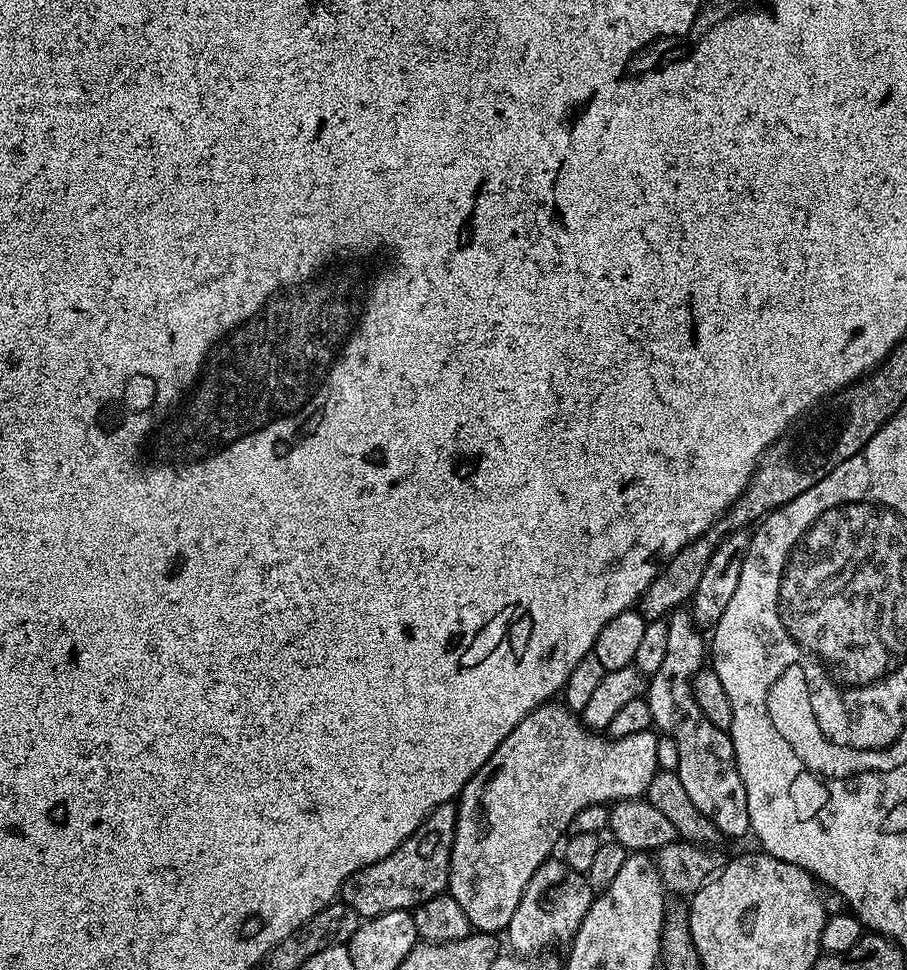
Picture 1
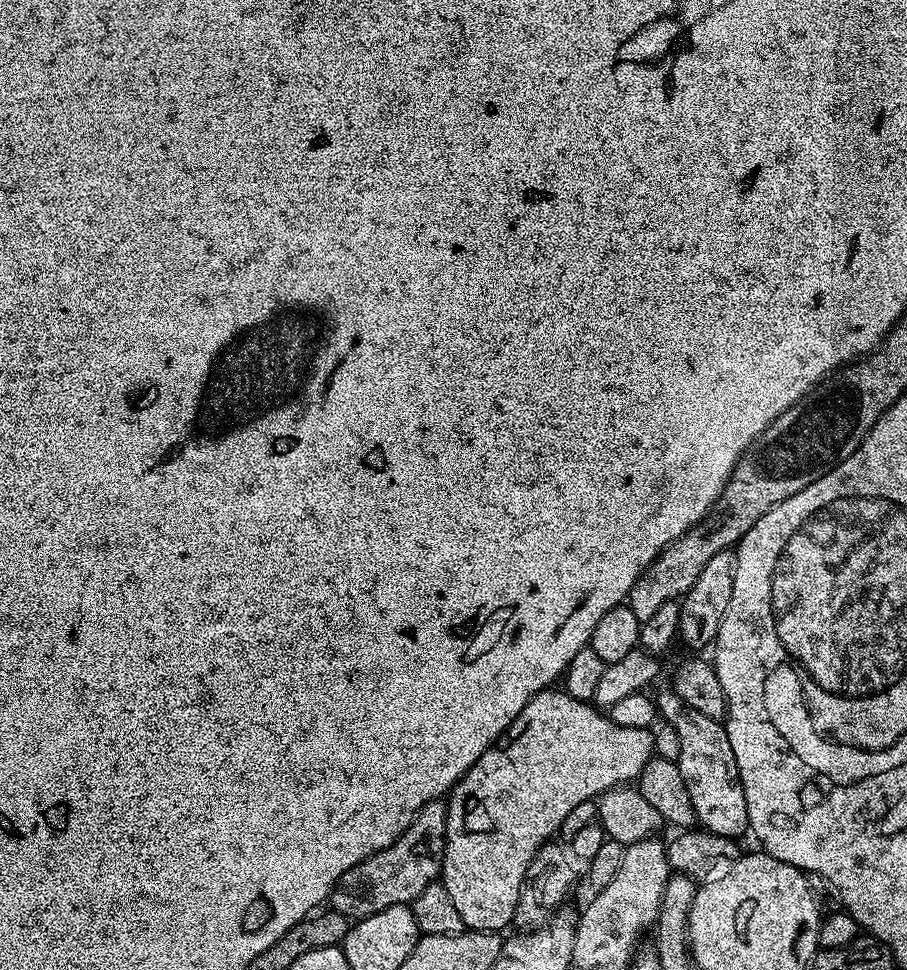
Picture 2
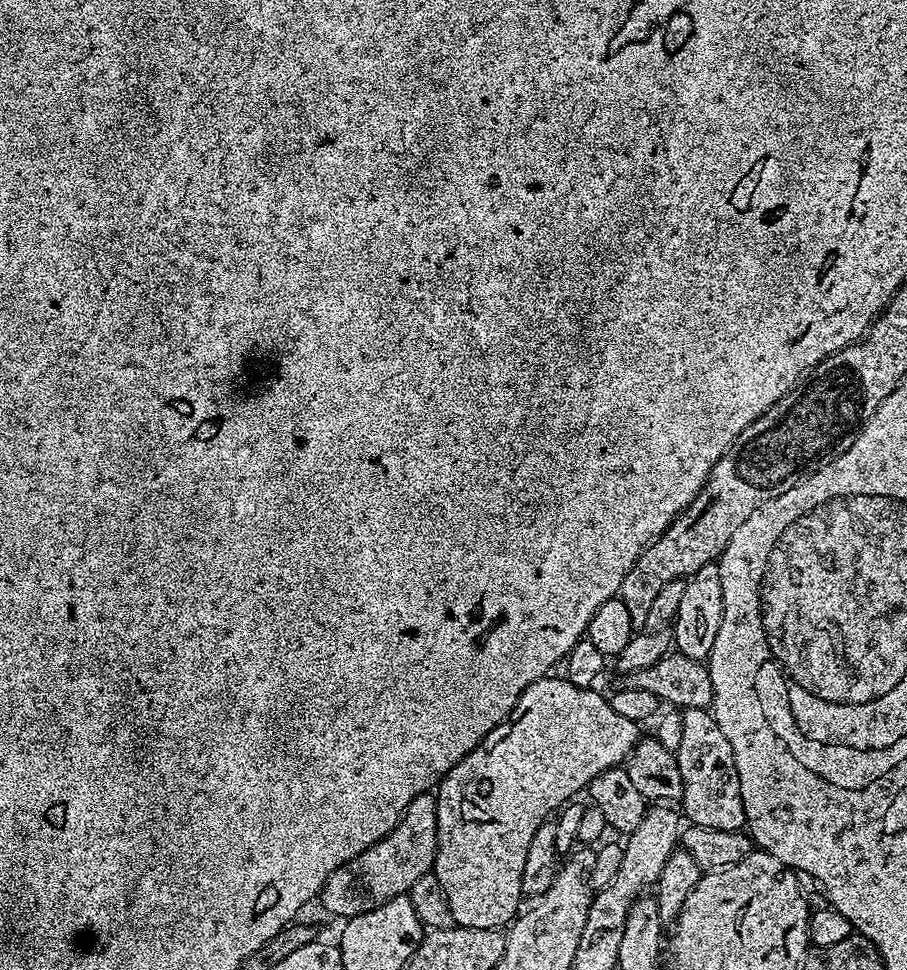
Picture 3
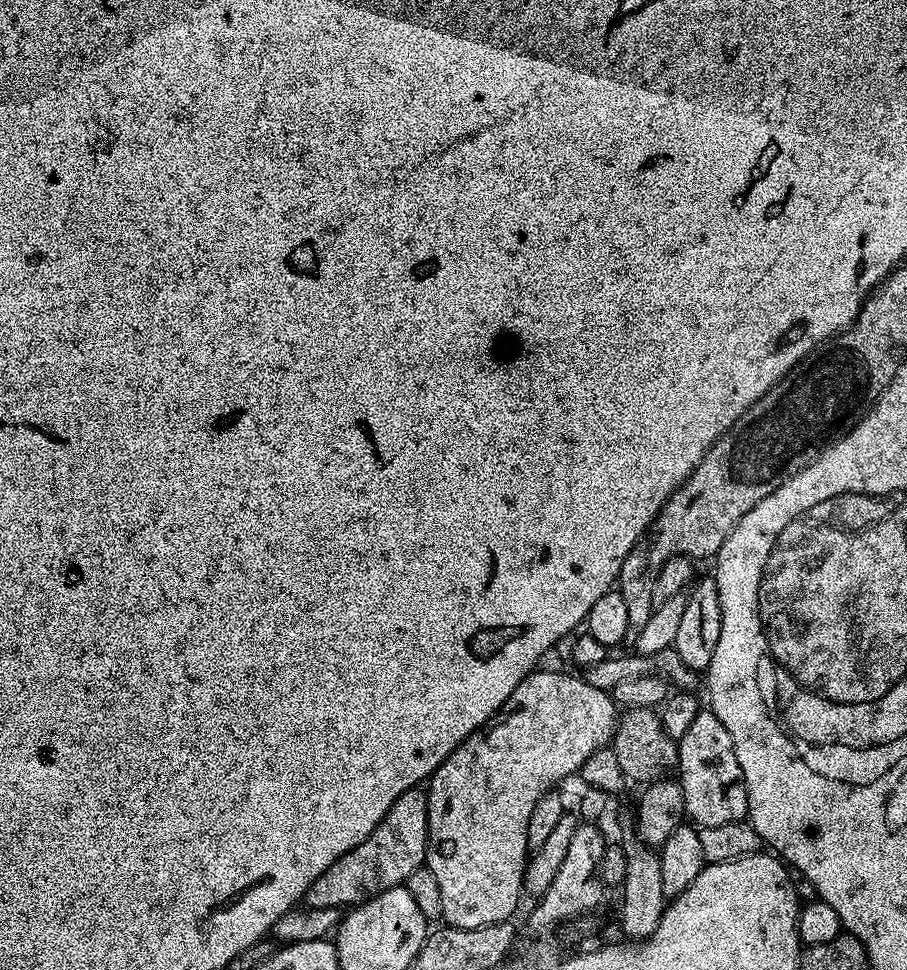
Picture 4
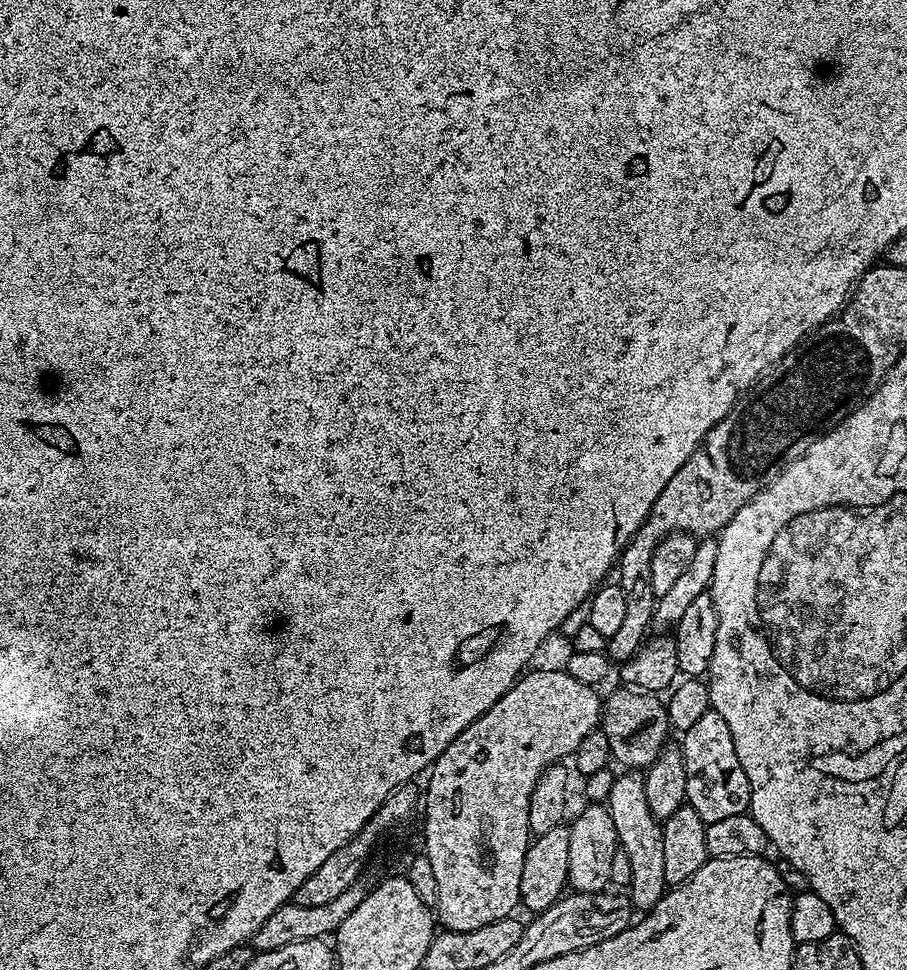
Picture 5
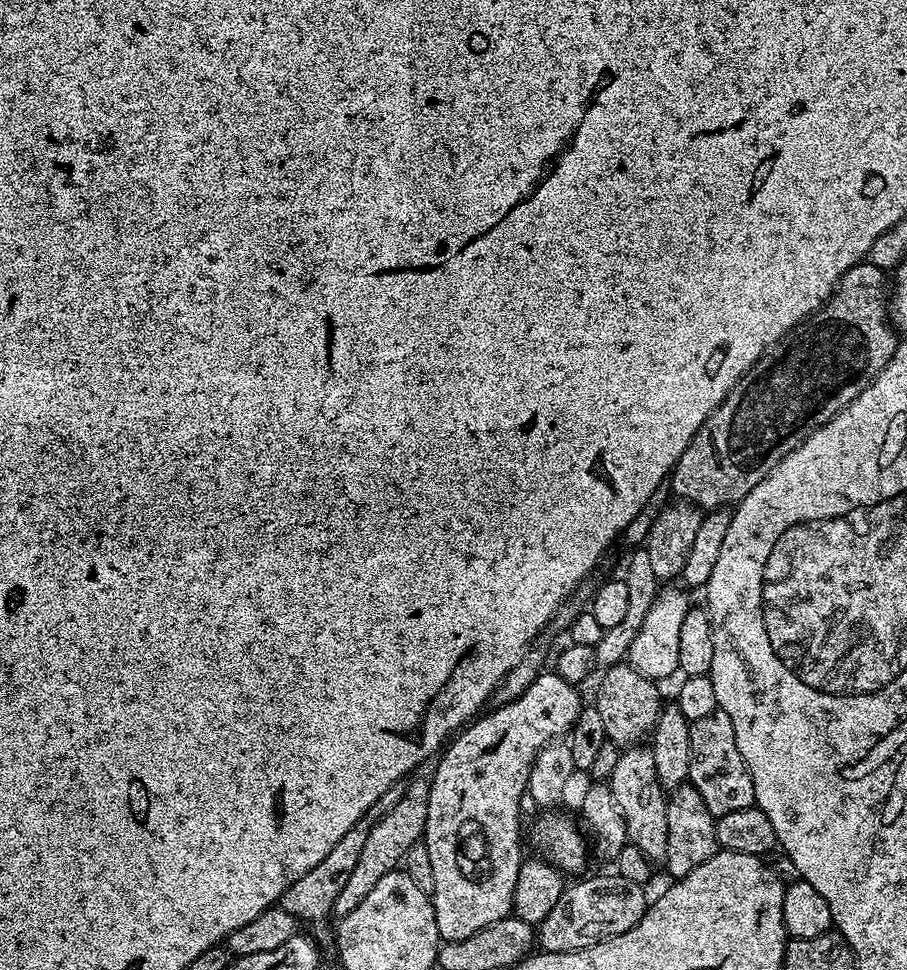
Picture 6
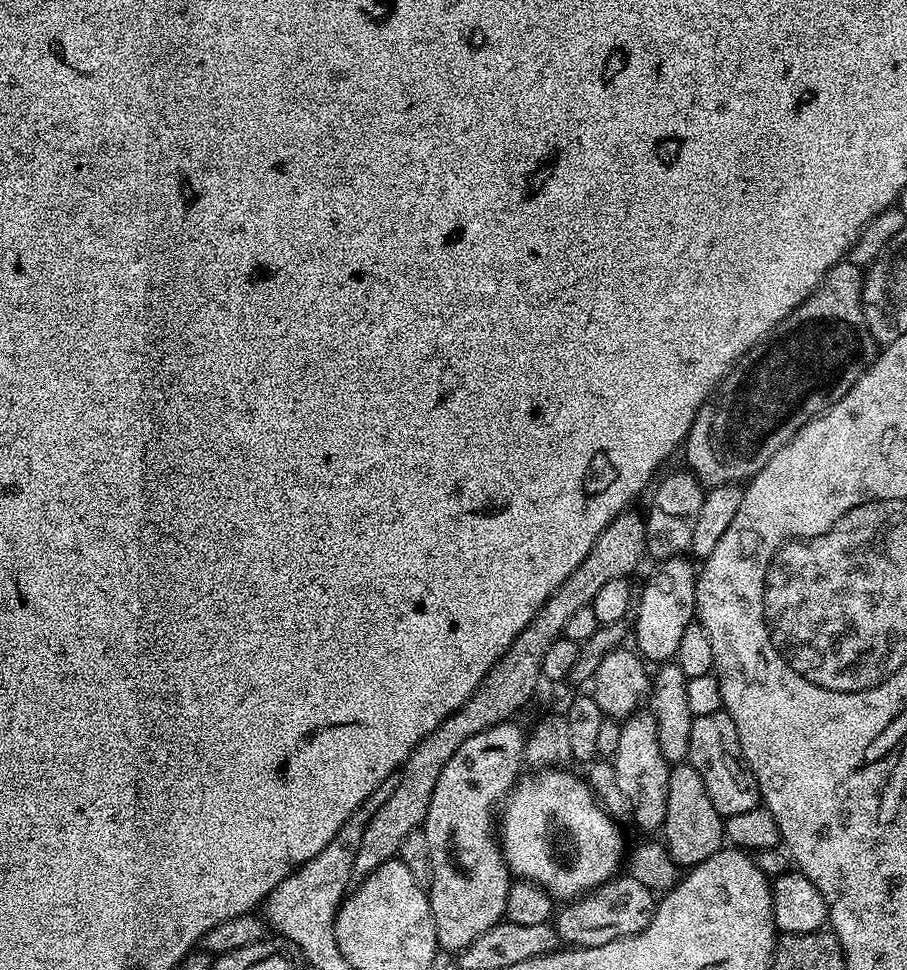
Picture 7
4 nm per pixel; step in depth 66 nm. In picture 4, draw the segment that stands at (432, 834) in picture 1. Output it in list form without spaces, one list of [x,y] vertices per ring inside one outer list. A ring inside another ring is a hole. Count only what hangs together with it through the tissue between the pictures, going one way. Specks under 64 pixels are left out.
[[[417,786],[406,790],[390,806],[386,818],[354,850],[342,854],[308,888],[303,903],[309,908],[335,908],[343,905],[344,896],[367,898],[391,888],[399,888],[418,870],[428,854],[428,793]]]

